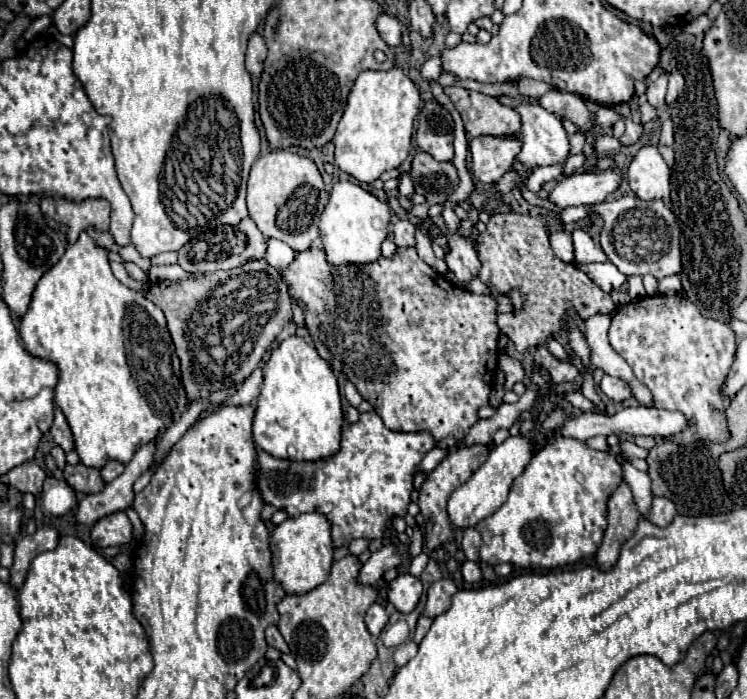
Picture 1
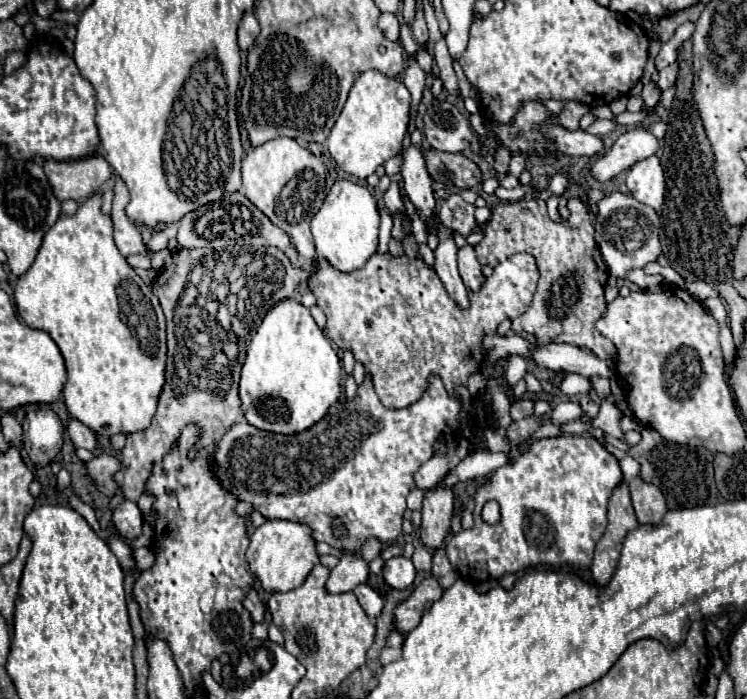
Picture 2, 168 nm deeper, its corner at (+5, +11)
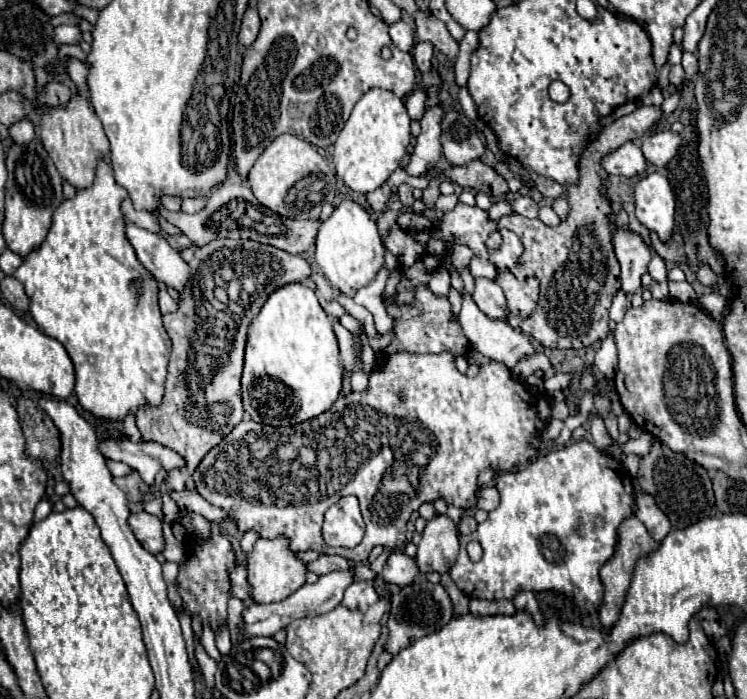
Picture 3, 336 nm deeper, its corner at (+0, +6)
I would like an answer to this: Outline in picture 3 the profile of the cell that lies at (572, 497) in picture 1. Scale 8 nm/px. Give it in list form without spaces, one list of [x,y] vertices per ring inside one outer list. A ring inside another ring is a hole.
[[[579,440],[541,454],[523,470],[497,474],[495,488],[501,496],[501,504],[489,512],[489,518],[479,524],[473,534],[459,536],[459,556],[449,570],[453,582],[469,598],[511,600],[519,590],[559,590],[571,596],[581,612],[597,610],[603,594],[599,568],[609,560],[609,554],[613,554],[621,518],[633,514],[633,484],[625,466],[613,456],[599,452],[591,442]],[[471,540],[479,540],[483,546],[483,558],[479,562],[471,562],[467,556],[465,546]]]

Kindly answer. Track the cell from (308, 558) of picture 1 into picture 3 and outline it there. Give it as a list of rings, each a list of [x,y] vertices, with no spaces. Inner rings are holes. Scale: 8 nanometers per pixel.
[[[285,536],[277,538],[259,538],[253,550],[247,554],[247,578],[253,586],[253,600],[259,604],[285,600],[289,594],[299,590],[307,578],[307,564],[297,558],[297,554],[289,548],[289,540]]]

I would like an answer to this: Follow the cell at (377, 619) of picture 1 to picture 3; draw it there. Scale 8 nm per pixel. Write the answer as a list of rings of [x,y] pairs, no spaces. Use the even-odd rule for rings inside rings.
[[[353,582],[353,586],[349,586],[349,590],[345,590],[343,606],[349,606],[351,610],[367,612],[367,608],[371,604],[375,604],[377,600],[379,600],[379,596],[371,582]]]

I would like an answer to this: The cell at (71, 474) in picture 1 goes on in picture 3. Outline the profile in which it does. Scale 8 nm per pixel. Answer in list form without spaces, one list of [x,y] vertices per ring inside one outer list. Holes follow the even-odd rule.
[[[133,470],[131,474],[127,476],[121,476],[121,478],[113,478],[113,482],[125,492],[127,496],[127,502],[129,502],[129,510],[131,512],[137,512],[137,510],[143,510],[143,500],[141,500],[141,490],[145,490],[145,482],[141,480],[139,472]]]

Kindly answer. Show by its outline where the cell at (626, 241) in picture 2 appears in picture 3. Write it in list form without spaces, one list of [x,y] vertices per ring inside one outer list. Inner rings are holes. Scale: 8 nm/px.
[[[617,228],[613,232],[613,250],[621,264],[621,290],[625,294],[637,292],[653,256],[651,246],[631,228]]]

